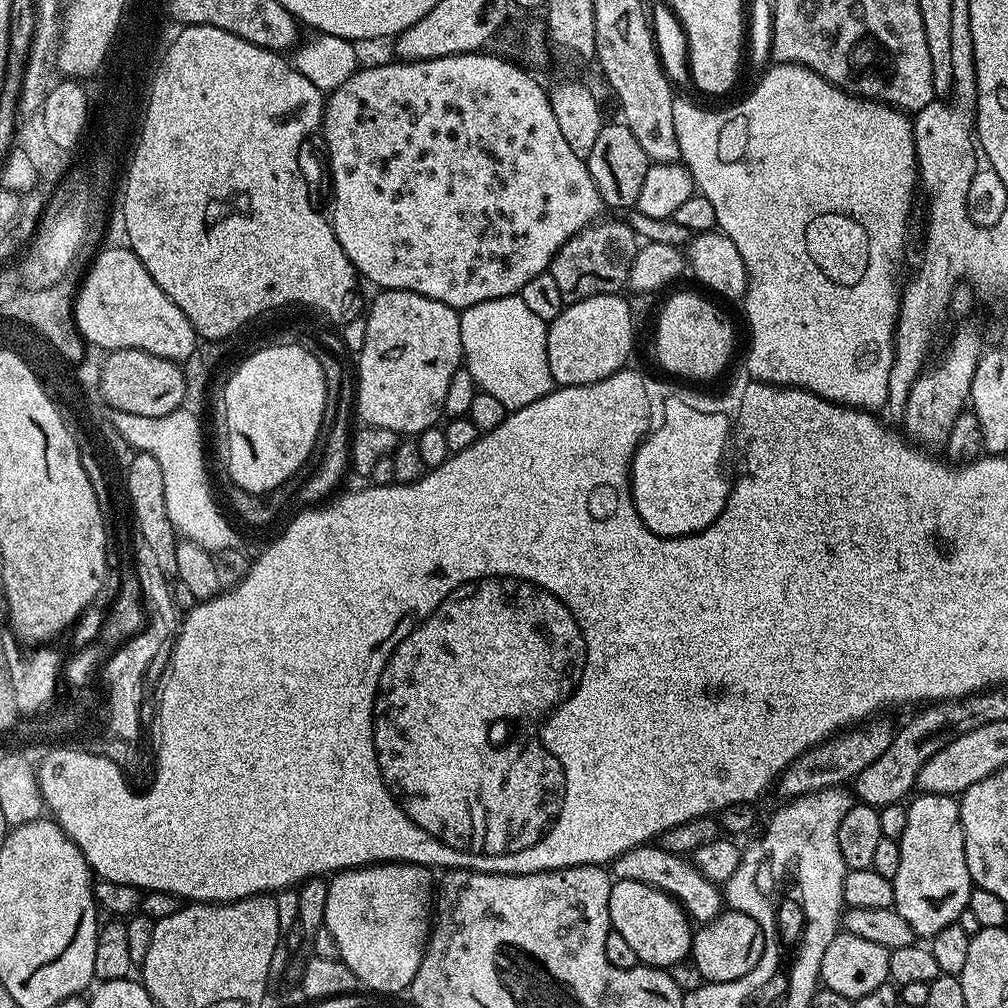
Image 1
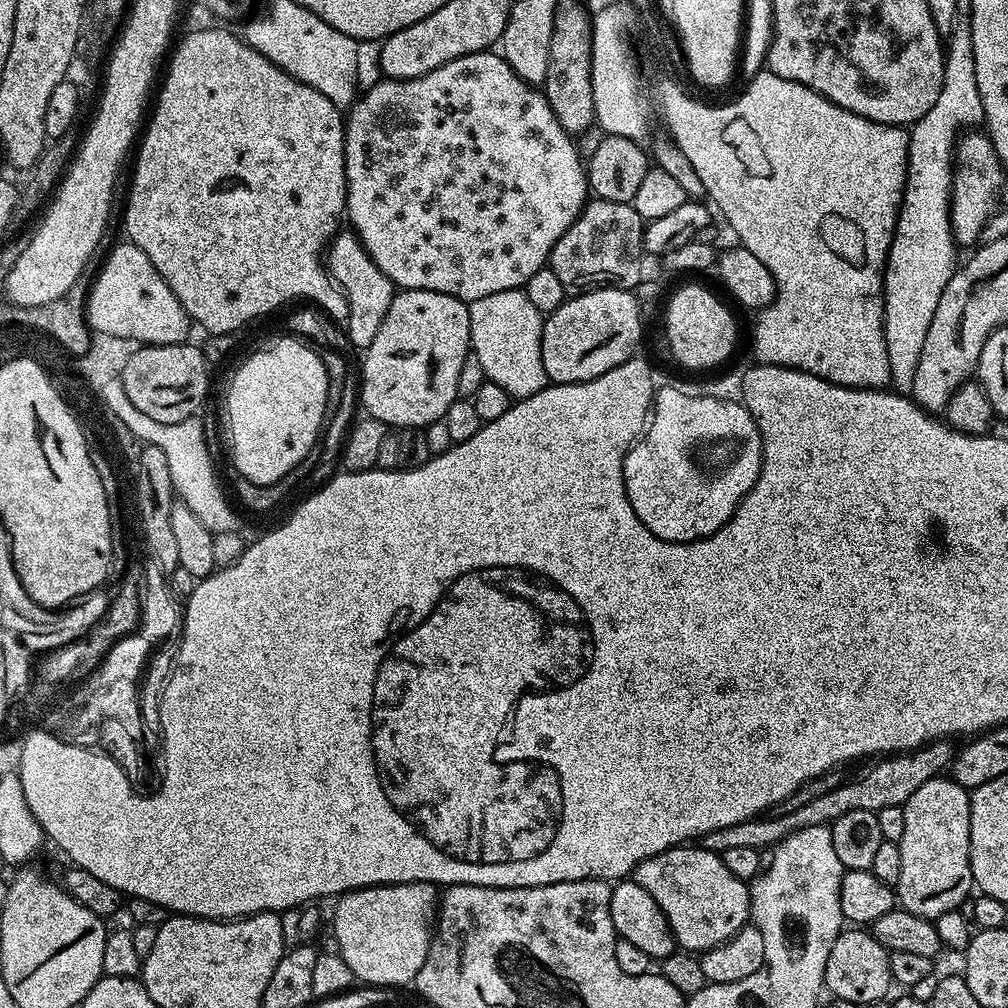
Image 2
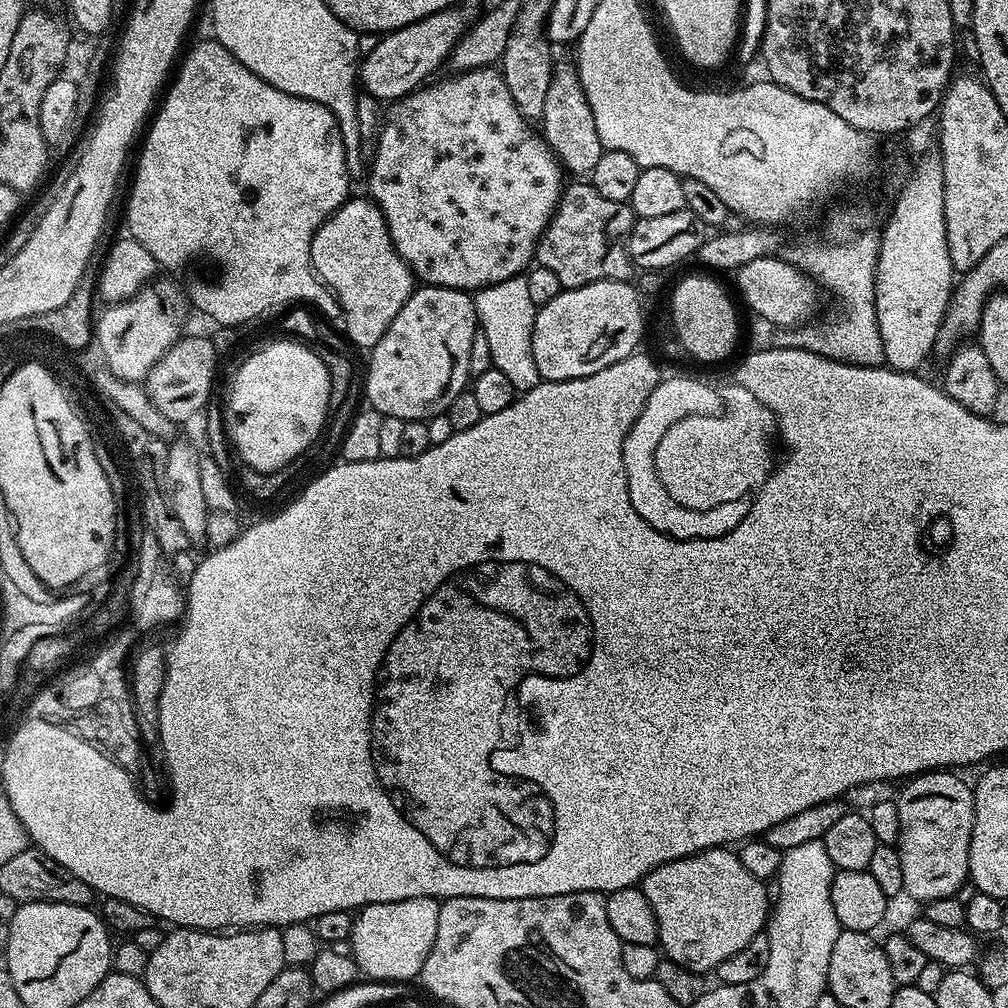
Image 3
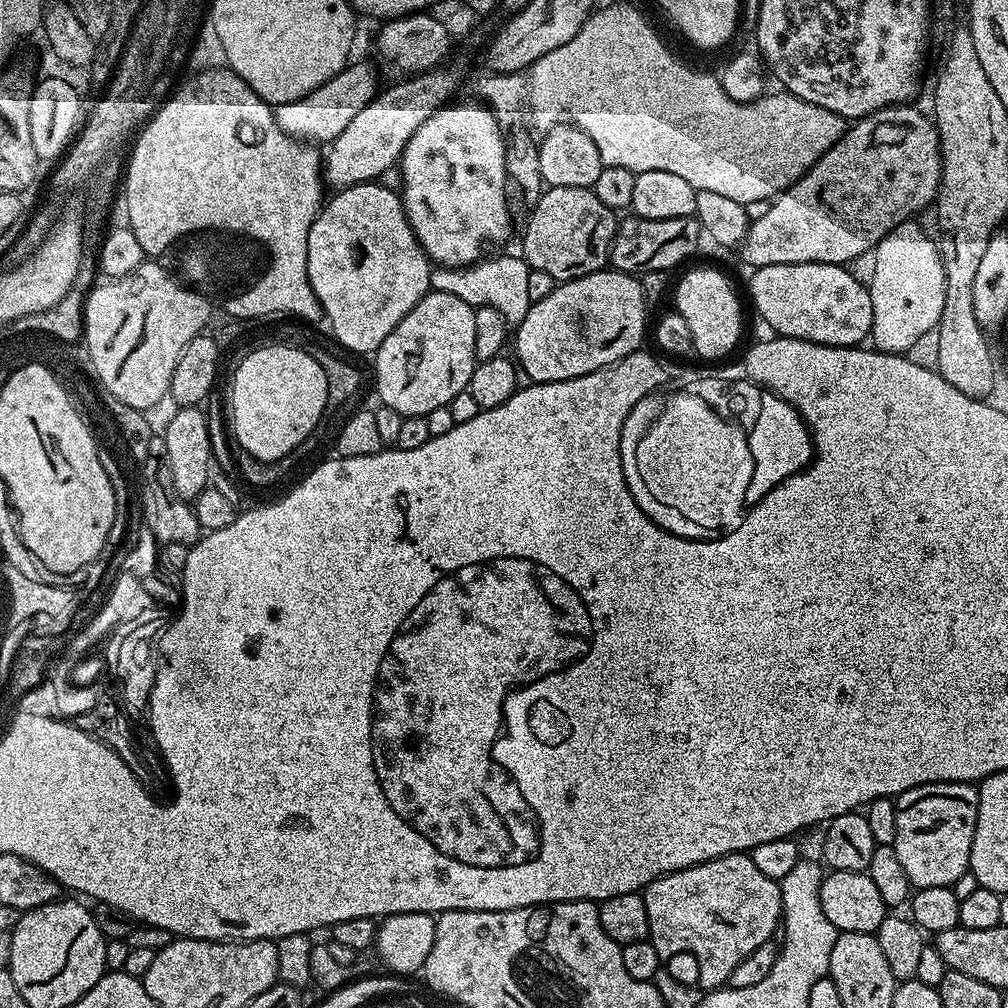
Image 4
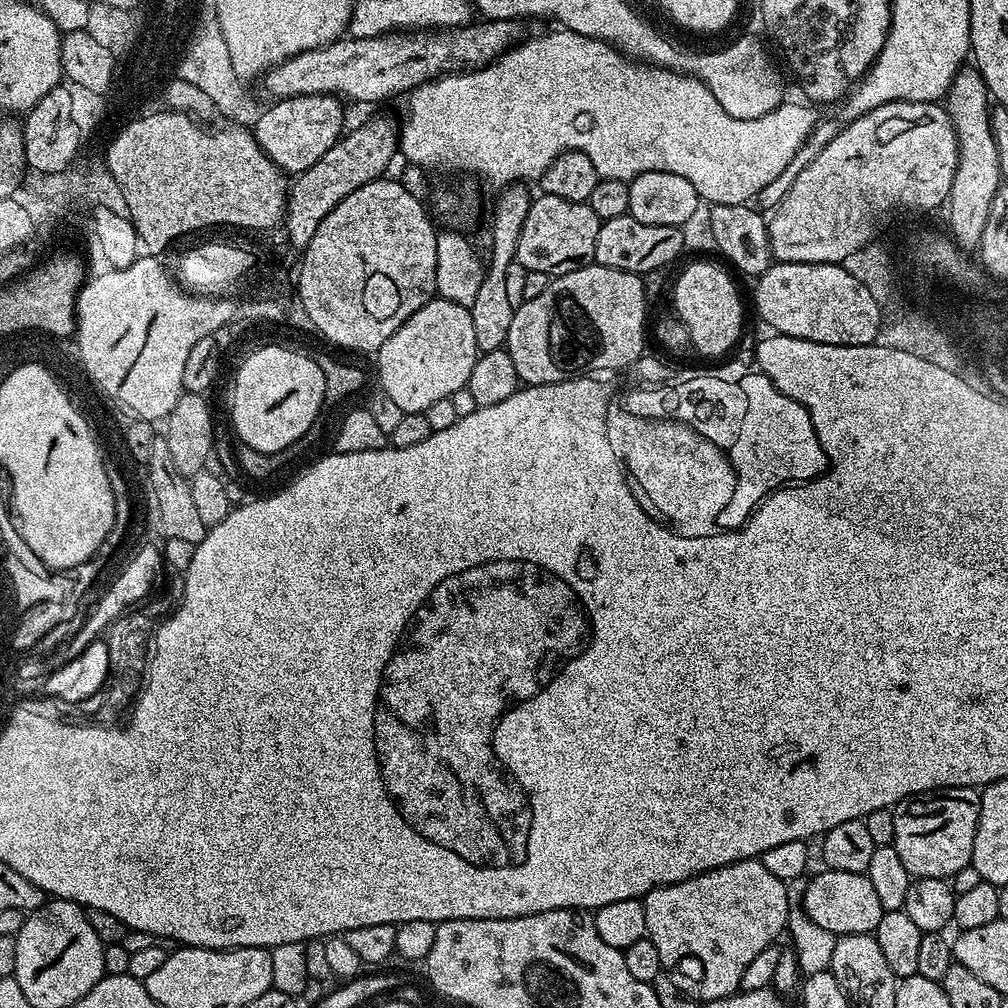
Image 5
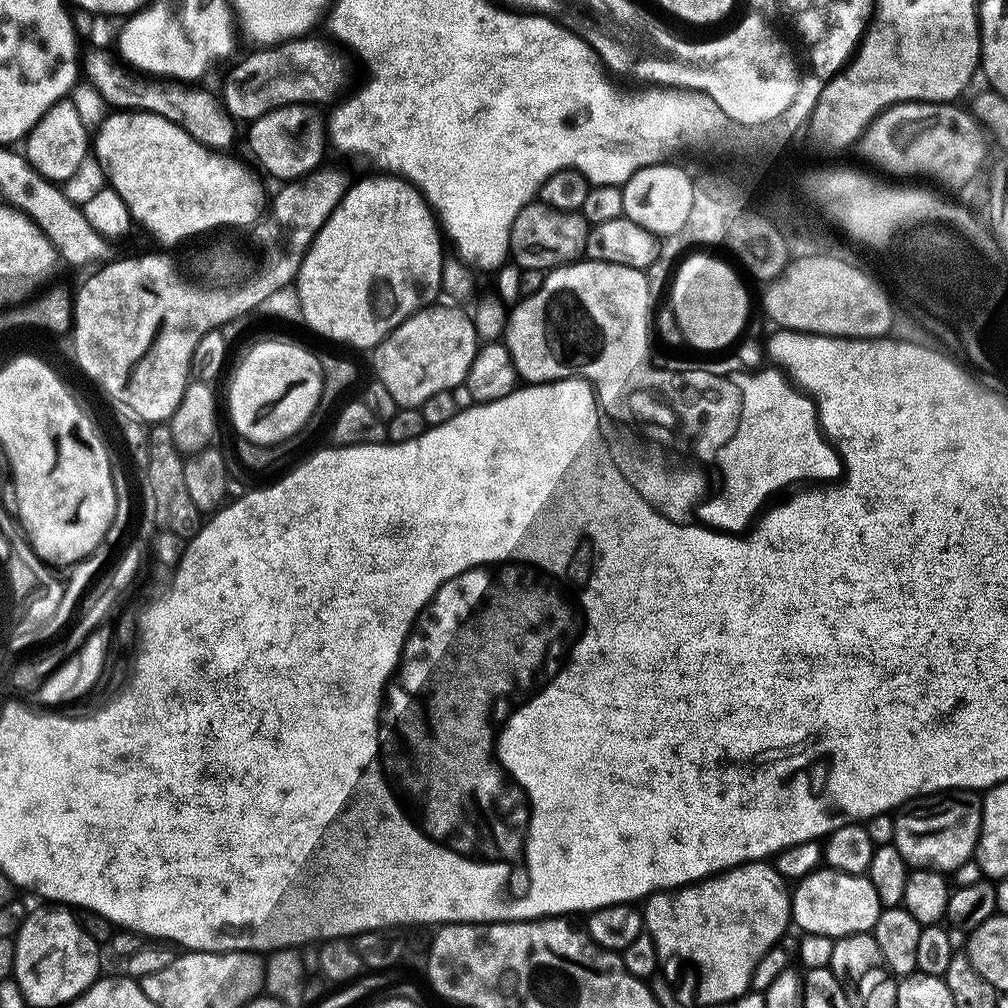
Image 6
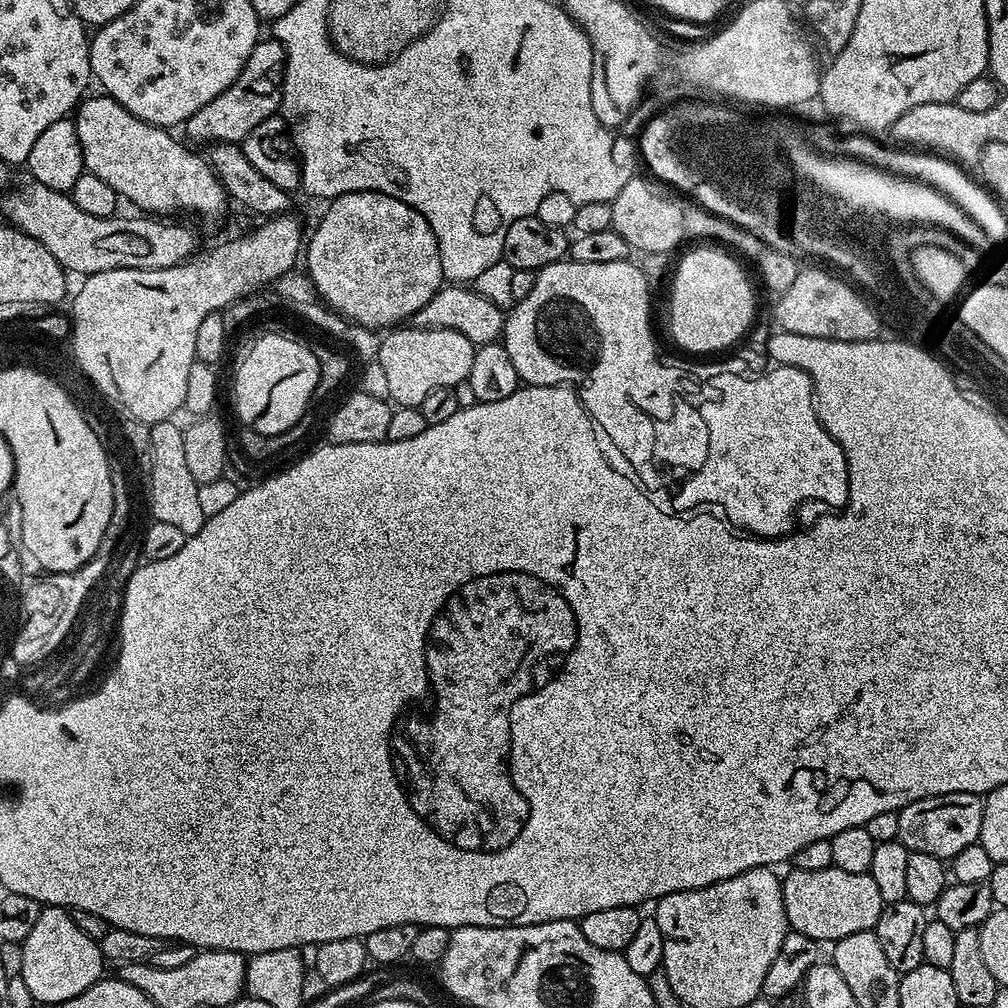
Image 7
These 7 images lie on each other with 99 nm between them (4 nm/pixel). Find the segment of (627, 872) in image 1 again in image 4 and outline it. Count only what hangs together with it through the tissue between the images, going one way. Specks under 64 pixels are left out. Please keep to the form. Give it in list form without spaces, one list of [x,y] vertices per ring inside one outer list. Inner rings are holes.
[[[742,852],[707,860],[686,870],[667,872],[665,876],[651,880],[642,889],[642,895],[648,915],[648,939],[652,941],[654,950],[658,950],[661,961],[668,962],[671,956],[679,952],[689,952],[700,967],[698,984],[704,990],[723,989],[730,974],[734,974],[734,966],[738,966],[746,954],[754,954],[758,946],[773,939],[782,924],[784,907],[779,883],[766,878],[766,874],[754,866],[751,855]]]

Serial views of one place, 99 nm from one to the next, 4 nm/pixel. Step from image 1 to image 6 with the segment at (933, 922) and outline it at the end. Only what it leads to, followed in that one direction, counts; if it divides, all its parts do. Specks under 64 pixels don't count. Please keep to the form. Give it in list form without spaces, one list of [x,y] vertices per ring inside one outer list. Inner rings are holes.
[[[948,790],[943,794],[933,794],[917,799],[909,803],[896,816],[892,843],[895,844],[898,854],[902,854],[902,858],[912,868],[932,868],[936,872],[952,874],[956,868],[973,859],[976,844],[980,840],[981,807],[981,797],[972,790]]]

